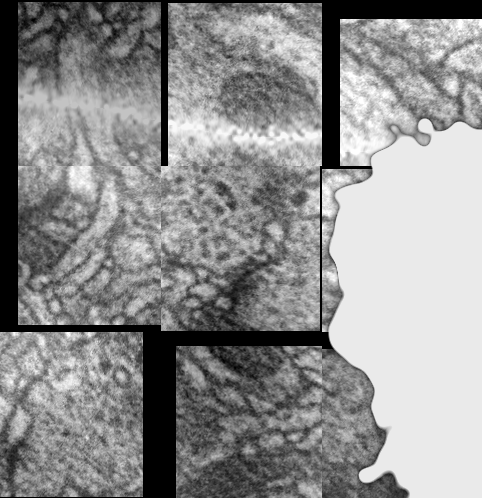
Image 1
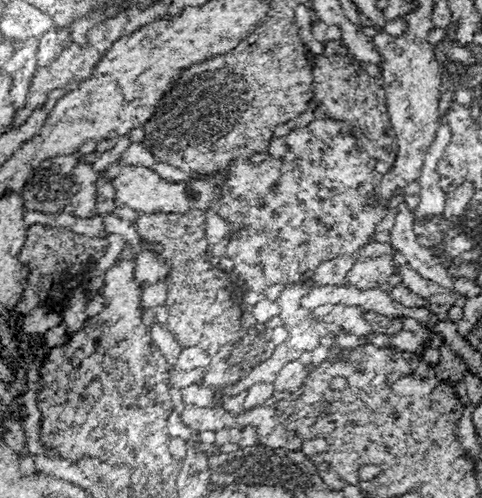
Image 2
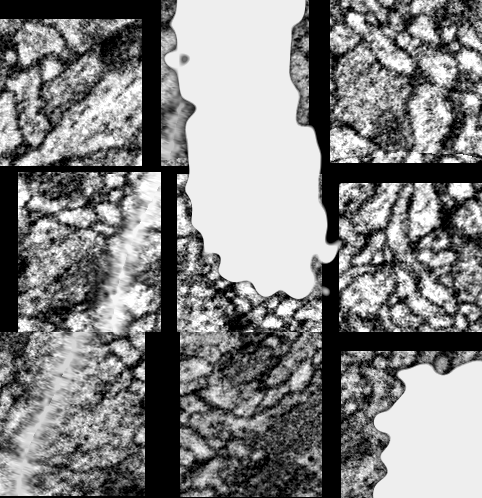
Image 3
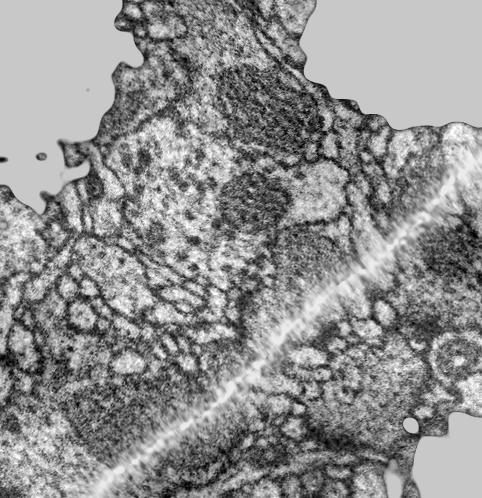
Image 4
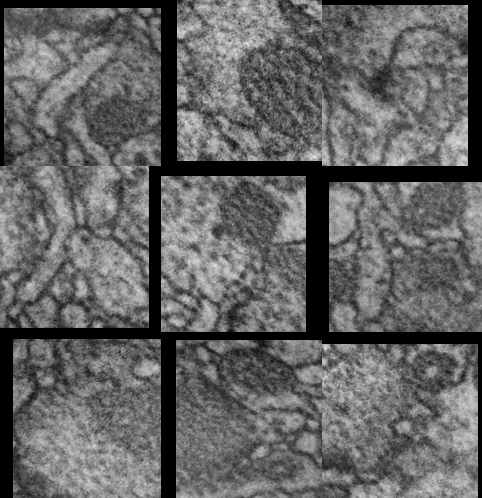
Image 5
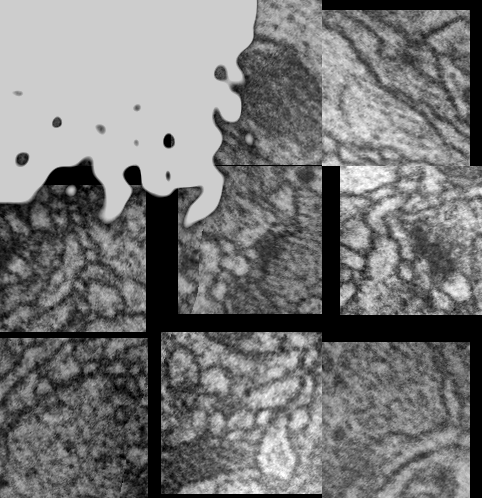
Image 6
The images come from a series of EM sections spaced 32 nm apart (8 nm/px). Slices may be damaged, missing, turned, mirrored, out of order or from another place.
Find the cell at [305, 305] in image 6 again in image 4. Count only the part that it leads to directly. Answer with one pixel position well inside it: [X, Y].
[308, 357]

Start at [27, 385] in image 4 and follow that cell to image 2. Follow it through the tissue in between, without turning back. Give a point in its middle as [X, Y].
[450, 369]

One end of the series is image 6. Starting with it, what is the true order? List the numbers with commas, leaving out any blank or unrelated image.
6, 2, 1, 3, 5, 4

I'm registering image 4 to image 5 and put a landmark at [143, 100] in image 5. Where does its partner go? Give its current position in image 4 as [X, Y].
[132, 92]

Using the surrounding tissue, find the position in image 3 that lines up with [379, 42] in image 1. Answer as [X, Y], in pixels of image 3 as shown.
[123, 25]

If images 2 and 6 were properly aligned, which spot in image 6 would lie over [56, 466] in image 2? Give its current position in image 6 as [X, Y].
[435, 439]

